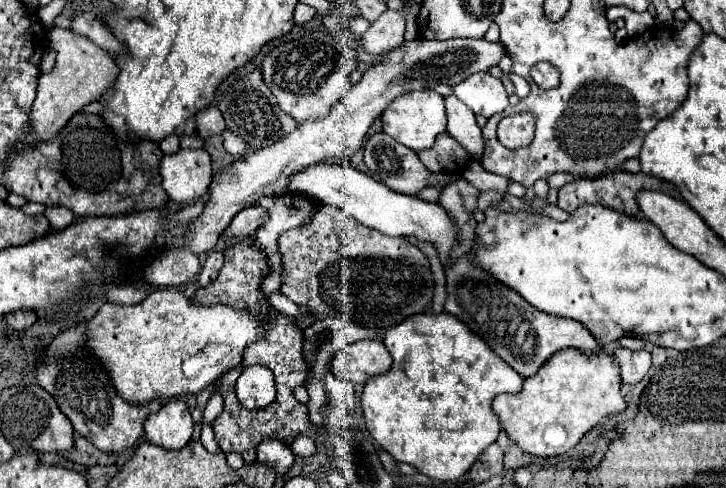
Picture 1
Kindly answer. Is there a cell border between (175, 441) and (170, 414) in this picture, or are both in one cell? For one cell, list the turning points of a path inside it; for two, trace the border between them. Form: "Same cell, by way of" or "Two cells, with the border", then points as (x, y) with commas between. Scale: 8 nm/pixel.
Same cell, by way of (182, 425)

